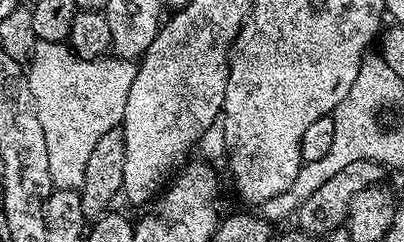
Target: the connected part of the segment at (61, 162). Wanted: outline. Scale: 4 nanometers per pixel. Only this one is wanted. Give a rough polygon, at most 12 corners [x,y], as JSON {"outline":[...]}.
{"outline":[[37,42],[26,74],[53,188],[83,188],[137,64]]}

